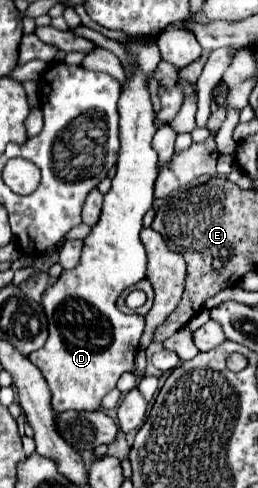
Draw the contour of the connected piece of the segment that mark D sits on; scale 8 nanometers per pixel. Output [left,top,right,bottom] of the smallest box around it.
[28,32,160,412]

